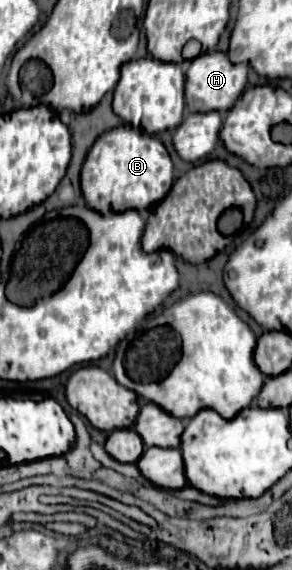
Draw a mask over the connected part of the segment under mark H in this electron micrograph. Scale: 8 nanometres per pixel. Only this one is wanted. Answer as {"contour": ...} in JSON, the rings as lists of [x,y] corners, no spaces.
{"contour":[[[210,51],[198,55],[196,59],[192,59],[192,65],[186,73],[186,107],[190,109],[190,113],[228,111],[242,95],[246,87],[246,75],[248,75],[248,63],[234,65],[230,63],[226,53]]]}

